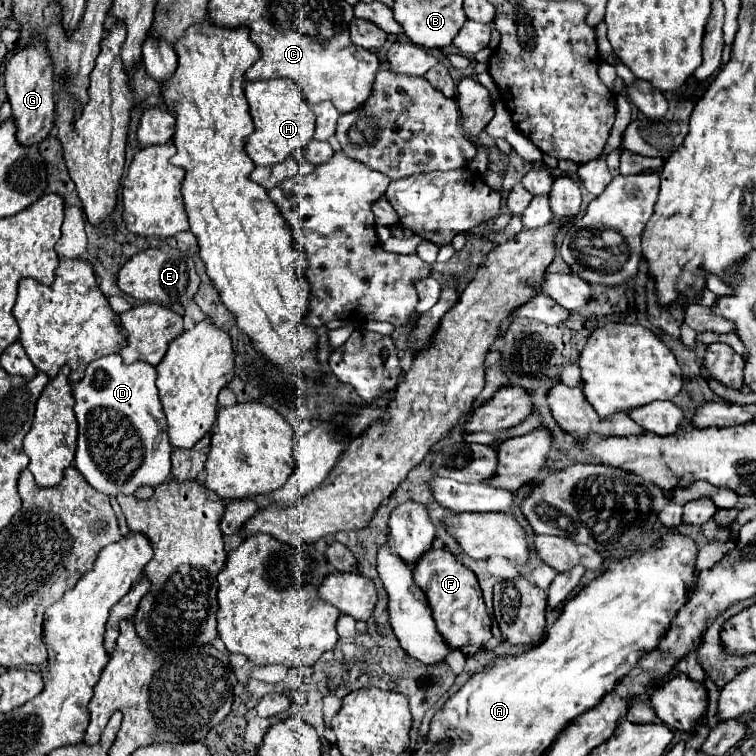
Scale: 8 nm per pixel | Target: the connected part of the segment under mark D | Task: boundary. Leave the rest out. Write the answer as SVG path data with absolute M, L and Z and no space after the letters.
M110 354L90 362L84 378L74 388L74 412L78 418L78 450L74 464L96 490L108 496L116 496L120 492L132 494L140 486L158 486L170 476L172 444L168 440L168 424L158 398L156 378L158 372L148 362L124 364L118 354Z

